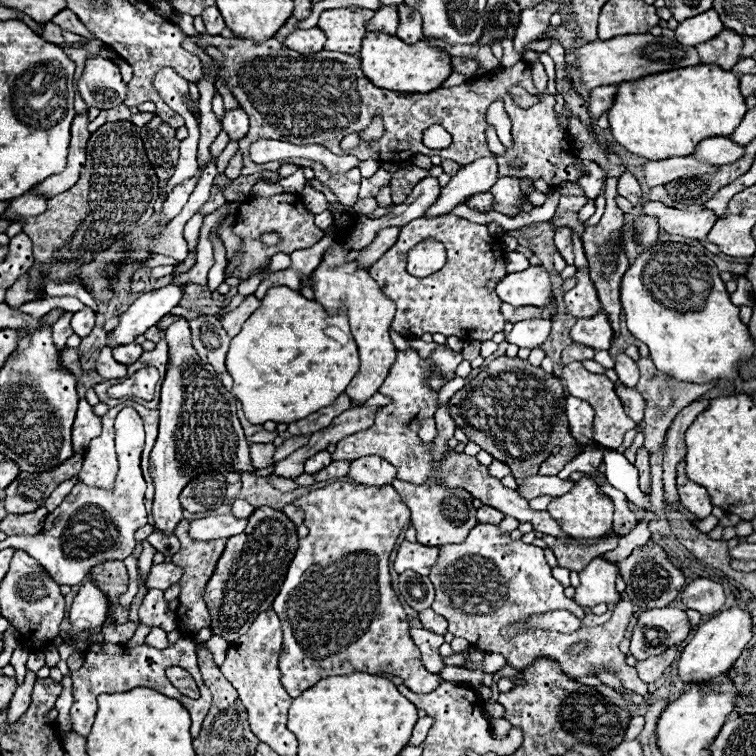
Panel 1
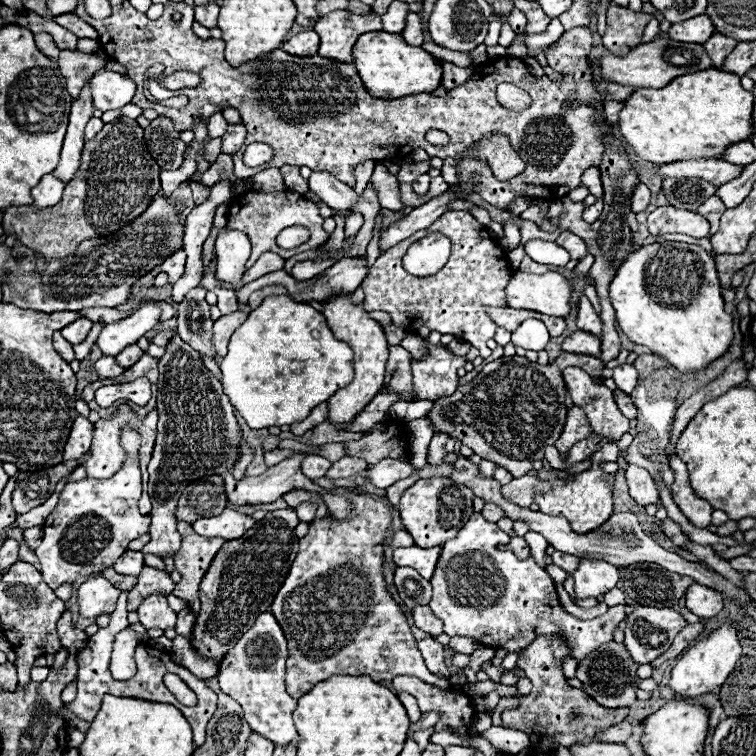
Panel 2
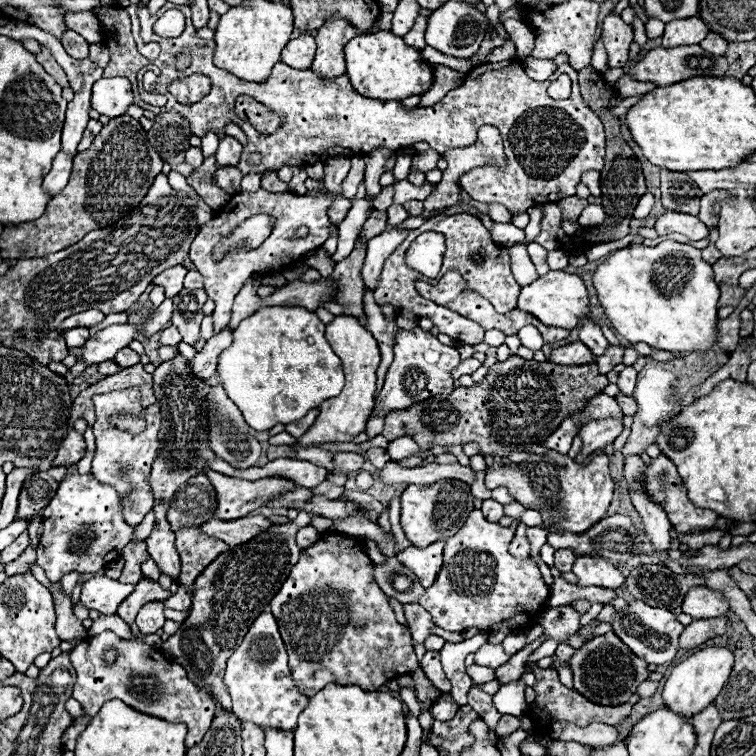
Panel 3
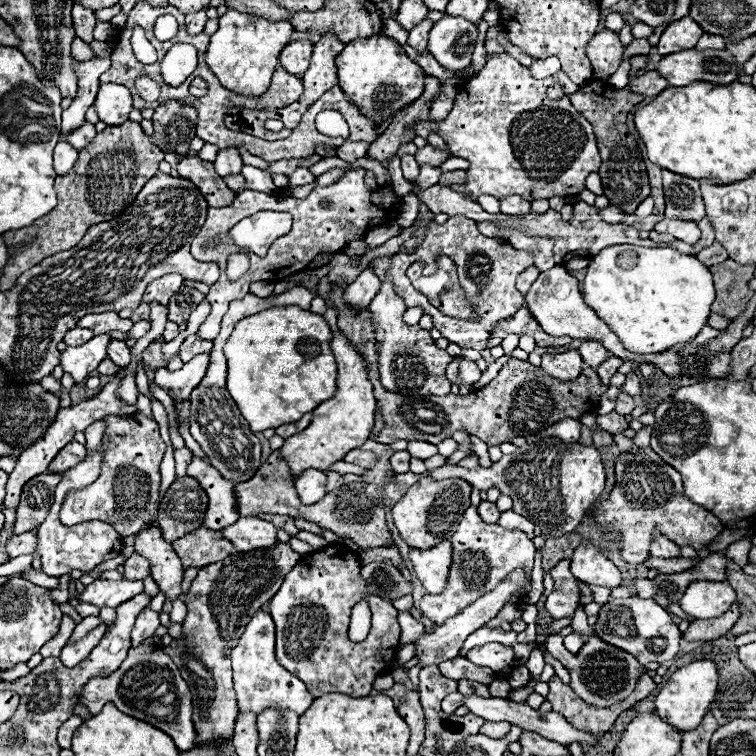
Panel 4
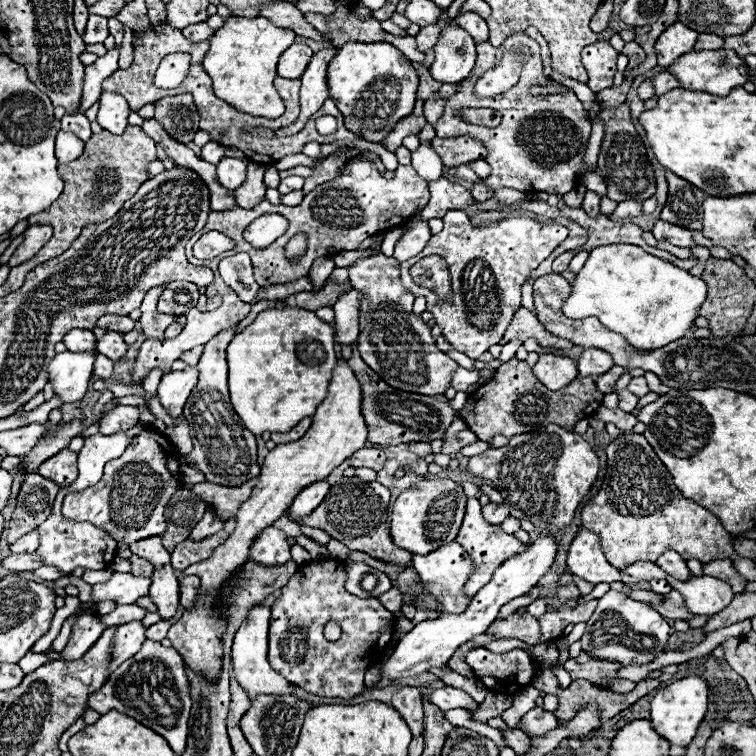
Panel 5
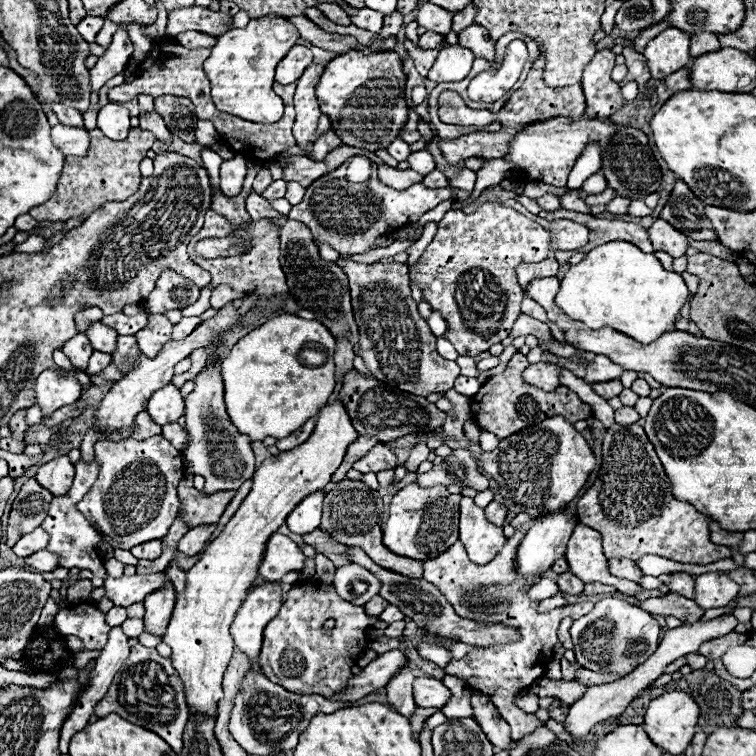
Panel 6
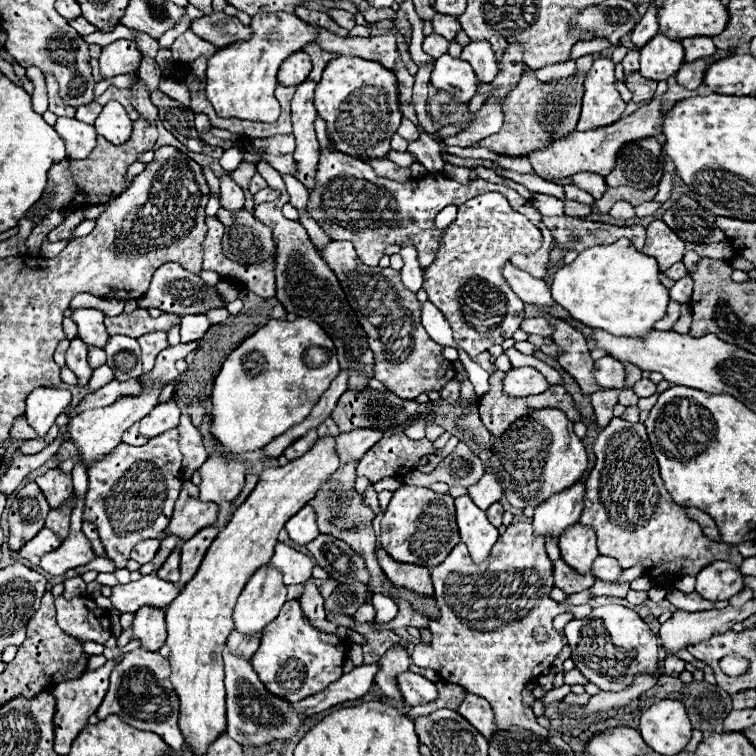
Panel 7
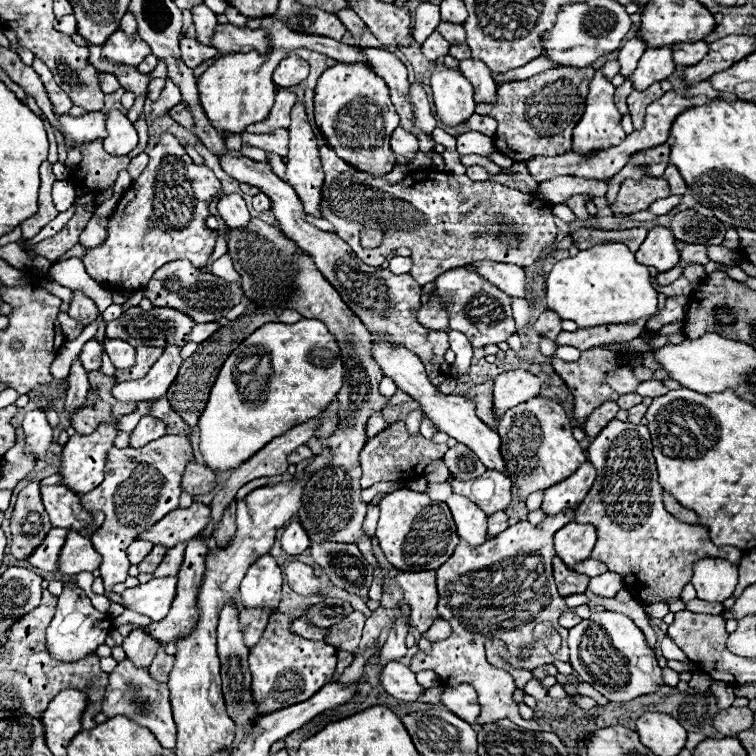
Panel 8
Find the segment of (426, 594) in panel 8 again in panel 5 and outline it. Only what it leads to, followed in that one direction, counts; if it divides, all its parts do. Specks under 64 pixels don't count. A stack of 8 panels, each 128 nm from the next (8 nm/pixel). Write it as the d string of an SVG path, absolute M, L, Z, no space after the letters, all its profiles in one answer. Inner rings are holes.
M344 476L338 484L334 484L330 488L324 502L312 514L308 514L304 518L298 518L296 522L312 526L312 528L326 530L332 538L346 544L350 550L360 550L360 552L366 552L366 554L370 554L374 558L380 558L384 562L394 562L394 564L408 566L408 562L412 560L412 554L408 550L402 550L402 548L394 546L392 536L386 528L388 504L390 504L390 490L384 488L382 484L362 482L356 476L352 476L352 478Z

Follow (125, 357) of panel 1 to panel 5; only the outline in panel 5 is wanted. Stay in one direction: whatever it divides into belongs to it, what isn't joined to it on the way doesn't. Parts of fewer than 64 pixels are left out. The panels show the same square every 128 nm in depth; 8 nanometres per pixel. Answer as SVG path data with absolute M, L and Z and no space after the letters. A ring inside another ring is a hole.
M106 332L106 334L98 340L98 346L96 346L96 348L100 350L100 354L104 354L104 356L112 358L114 362L118 362L118 360L124 358L128 346L126 346L126 342L122 340L122 336L120 336L118 332Z

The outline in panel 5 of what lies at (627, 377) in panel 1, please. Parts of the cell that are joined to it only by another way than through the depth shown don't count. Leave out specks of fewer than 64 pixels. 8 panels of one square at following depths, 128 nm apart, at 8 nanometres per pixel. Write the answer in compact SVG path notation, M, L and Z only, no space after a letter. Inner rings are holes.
M640 376L640 378L632 378L632 382L628 384L628 390L632 392L632 394L636 394L638 398L642 398L642 396L646 396L650 390L648 390L648 386L646 386L646 380Z

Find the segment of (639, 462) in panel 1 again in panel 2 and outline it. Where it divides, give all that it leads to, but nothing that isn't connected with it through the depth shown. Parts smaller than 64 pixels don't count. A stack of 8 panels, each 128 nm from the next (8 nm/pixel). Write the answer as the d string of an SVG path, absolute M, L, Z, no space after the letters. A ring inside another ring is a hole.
M628 466L626 470L626 480L628 480L628 488L630 488L630 496L646 506L646 504L656 504L660 506L658 500L658 490L654 486L654 480L650 478L648 470L640 468L640 466Z

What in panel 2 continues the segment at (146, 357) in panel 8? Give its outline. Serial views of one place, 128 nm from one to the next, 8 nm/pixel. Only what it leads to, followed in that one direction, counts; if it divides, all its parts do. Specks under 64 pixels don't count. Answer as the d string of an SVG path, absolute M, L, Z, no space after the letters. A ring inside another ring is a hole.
M180 248L180 250L176 250L174 254L170 254L170 256L162 262L160 270L166 272L168 278L170 278L170 282L174 284L174 282L180 278L180 274L184 272L184 262L186 262L186 254L184 254L184 250Z

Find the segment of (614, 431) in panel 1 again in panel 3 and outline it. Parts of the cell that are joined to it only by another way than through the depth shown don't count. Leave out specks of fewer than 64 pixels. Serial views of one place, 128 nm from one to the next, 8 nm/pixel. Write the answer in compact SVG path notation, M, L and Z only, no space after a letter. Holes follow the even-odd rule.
M604 392L588 398L584 408L580 410L580 424L592 422L592 420L606 420L606 418L622 420L624 414L620 414L620 408L618 408L616 400L606 396Z

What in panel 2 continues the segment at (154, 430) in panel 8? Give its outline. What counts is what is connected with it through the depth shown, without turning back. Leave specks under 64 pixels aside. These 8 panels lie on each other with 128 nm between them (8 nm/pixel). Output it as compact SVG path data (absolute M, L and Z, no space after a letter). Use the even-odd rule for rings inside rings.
M236 310L232 314L226 314L226 316L220 316L216 322L214 322L214 346L216 346L216 352L220 356L226 354L226 346L228 346L228 340L232 336L232 332L248 318L248 312L242 312L242 310Z

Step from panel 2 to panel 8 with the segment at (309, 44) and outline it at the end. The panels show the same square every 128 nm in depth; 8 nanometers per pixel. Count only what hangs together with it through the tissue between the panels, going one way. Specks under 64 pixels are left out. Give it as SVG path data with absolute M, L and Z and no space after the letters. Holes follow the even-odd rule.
M288 56L276 66L274 84L278 84L280 88L296 86L302 80L306 80L308 72L310 72L310 66L308 66L306 60L302 60L300 56Z

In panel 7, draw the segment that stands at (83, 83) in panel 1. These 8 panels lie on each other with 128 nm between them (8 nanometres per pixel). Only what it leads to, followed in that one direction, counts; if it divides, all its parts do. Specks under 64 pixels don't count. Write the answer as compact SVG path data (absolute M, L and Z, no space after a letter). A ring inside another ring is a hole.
M110 100L100 116L96 118L96 132L110 140L112 144L124 144L132 134L132 120L128 118L128 112L124 106L116 100Z

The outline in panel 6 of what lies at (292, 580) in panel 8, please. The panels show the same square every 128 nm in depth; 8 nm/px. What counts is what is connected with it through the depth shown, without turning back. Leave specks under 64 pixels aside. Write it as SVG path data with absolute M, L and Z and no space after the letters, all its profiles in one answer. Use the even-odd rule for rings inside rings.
M274 532L270 540L266 542L264 560L260 562L258 574L264 580L280 580L290 570L302 570L304 568L304 554L300 548L284 534Z

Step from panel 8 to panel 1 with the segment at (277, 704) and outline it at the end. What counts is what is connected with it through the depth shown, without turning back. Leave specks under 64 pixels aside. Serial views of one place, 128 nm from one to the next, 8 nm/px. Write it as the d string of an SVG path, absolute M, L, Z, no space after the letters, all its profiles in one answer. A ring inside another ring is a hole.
M338 480L330 486L312 490L296 498L292 506L304 510L304 524L308 526L310 534L300 540L298 552L290 562L288 576L272 604L284 632L284 644L278 664L286 692L296 698L296 694L302 694L304 688L314 686L320 678L342 676L356 670L368 674L396 674L410 690L416 692L434 690L442 682L442 678L426 672L426 668L422 666L420 650L408 634L404 608L390 586L388 558L396 546L400 532L410 526L410 510L400 500L400 494L390 484L362 486Z

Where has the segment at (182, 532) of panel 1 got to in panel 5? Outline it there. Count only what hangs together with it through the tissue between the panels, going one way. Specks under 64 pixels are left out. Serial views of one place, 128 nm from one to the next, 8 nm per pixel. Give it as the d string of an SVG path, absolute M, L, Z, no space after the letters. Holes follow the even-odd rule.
M226 520L224 528L214 534L214 536L208 536L208 538L202 538L198 542L194 540L184 540L180 542L174 550L172 550L172 566L176 570L184 570L188 568L190 564L196 564L196 562L202 562L206 558L210 558L214 554L214 550L224 544L228 540L228 536L234 532L234 526L236 522L234 520Z

